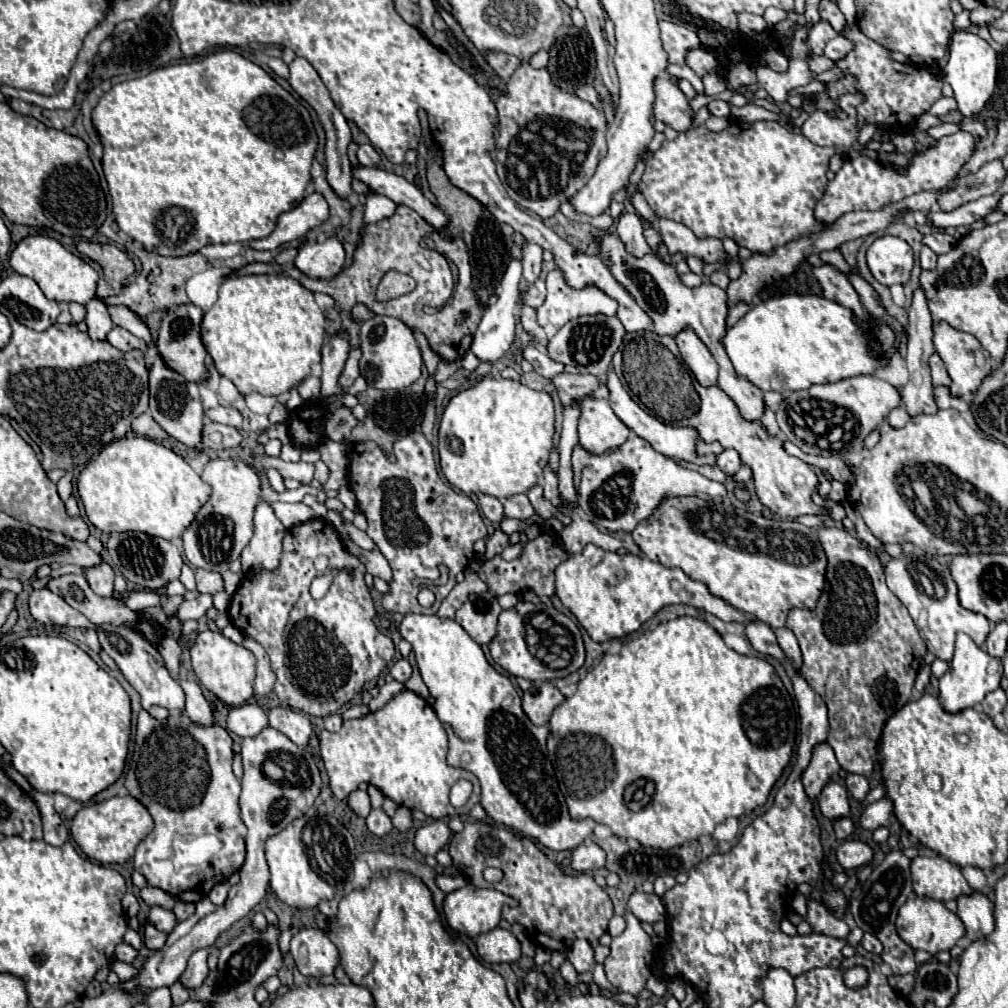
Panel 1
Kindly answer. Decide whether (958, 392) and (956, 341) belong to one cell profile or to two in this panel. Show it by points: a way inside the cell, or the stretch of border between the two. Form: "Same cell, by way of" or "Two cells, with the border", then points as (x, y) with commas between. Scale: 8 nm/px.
Same cell, by way of (958, 368)

